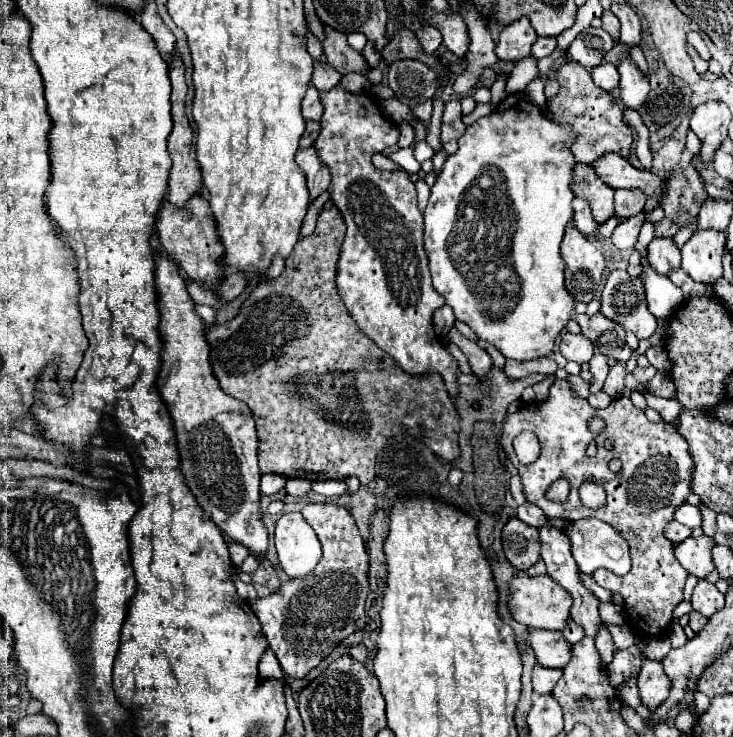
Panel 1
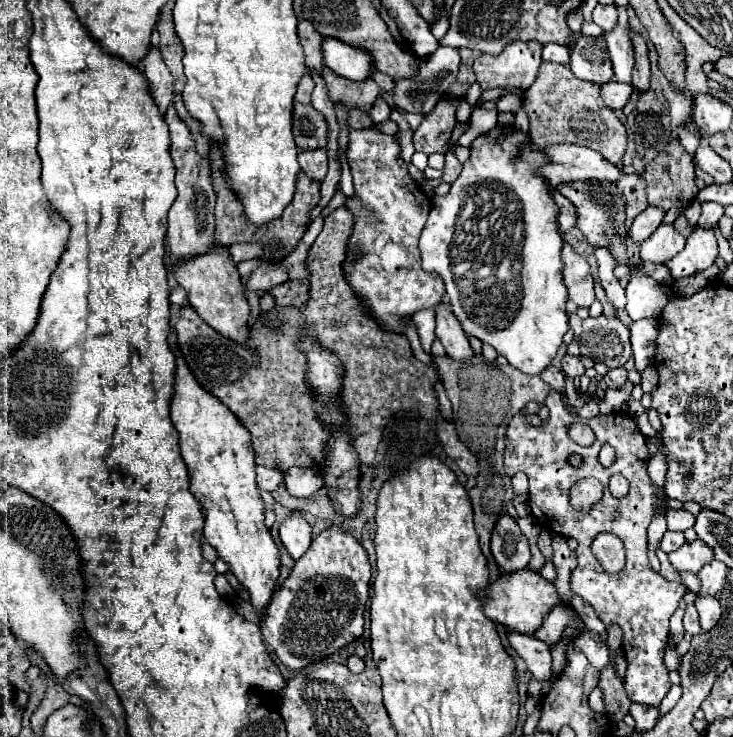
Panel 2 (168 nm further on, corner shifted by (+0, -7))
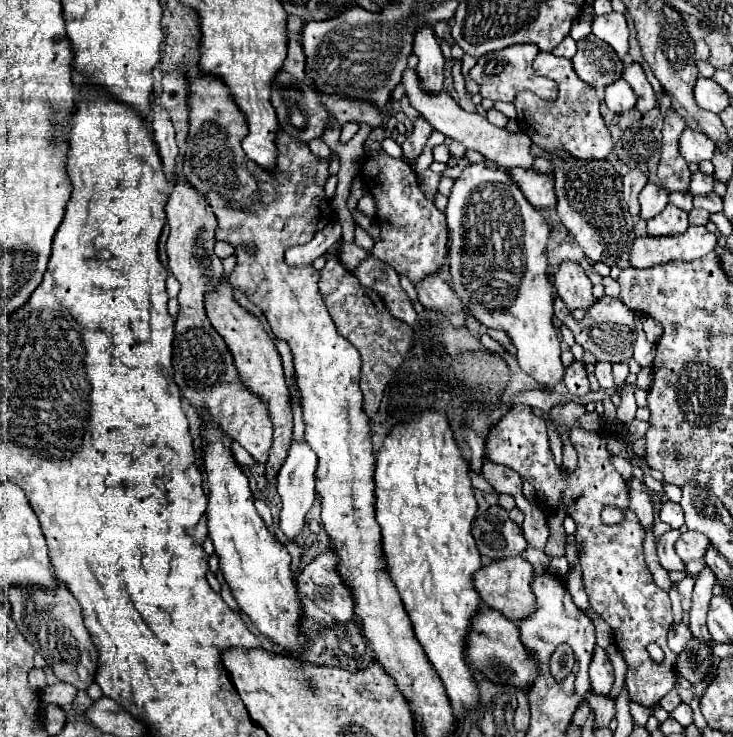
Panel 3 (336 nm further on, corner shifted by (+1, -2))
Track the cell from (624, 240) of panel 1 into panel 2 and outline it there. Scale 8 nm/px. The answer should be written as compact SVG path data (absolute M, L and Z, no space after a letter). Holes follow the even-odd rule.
M648 206L640 216L636 216L632 228L630 228L630 238L632 242L644 242L664 220L664 210L658 206Z

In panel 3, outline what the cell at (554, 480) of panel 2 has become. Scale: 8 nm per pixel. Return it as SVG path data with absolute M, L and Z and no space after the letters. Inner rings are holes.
M563 403L557 405L549 411L549 417L567 429L569 441L573 443L575 451L579 453L579 463L575 471L565 471L559 469L555 465L553 453L549 449L549 437L547 437L546 421L532 413L529 406L523 404L514 404L509 409L509 413L491 429L489 437L487 437L487 457L493 463L503 463L509 469L517 471L521 475L523 481L531 483L535 493L539 495L539 503L549 509L549 511L559 511L561 505L567 507L567 515L573 517L573 521L577 523L577 531L575 540L581 545L581 553L579 553L579 565L581 565L581 573L583 573L583 587L585 593L589 595L589 603L591 609L595 613L599 613L603 617L603 621L609 623L609 627L613 629L613 637L615 637L615 645L621 649L625 661L627 661L627 689L629 689L629 697L631 701L651 709L655 707L675 685L675 675L673 675L673 667L677 661L677 653L673 653L667 647L667 631L673 625L673 613L671 613L671 601L667 591L663 591L661 587L655 585L653 575L645 563L643 557L643 539L645 539L645 531L637 519L635 513L627 513L625 519L619 525L603 525L599 519L599 513L605 505L617 505L621 509L629 509L629 485L627 481L617 473L617 469L611 465L611 457L613 453L607 451L607 439L603 433L599 431L585 431L579 425L579 419L585 415L585 407L579 403ZM649 643L657 643L659 647L663 647L665 651L665 661L667 663L655 663L649 653L647 653L647 645Z

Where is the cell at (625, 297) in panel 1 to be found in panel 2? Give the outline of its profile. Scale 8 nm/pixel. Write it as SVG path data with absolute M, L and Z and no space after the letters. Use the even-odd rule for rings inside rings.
M638 320L630 324L630 342L632 342L632 356L636 360L636 370L644 372L648 364L652 364L652 356L656 352L656 336L658 336L658 320Z

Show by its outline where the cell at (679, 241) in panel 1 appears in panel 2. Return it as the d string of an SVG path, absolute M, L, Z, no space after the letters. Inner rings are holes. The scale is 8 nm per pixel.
M694 199L684 210L683 213L686 218L688 218L688 222L692 227L697 227L697 220L701 214L701 203Z

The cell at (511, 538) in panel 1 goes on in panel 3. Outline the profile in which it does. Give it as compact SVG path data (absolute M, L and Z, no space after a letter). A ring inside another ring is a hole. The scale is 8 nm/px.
M499 505L489 507L487 513L473 523L473 537L481 557L491 561L523 555L527 541L517 523L509 519L509 513Z

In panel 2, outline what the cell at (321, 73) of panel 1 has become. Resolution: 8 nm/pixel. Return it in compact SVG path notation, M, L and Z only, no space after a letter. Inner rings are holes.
M320 148L320 150L300 152L300 154L298 154L298 164L300 164L300 168L302 168L312 180L322 182L324 176L326 176L326 170L328 170L326 150Z

